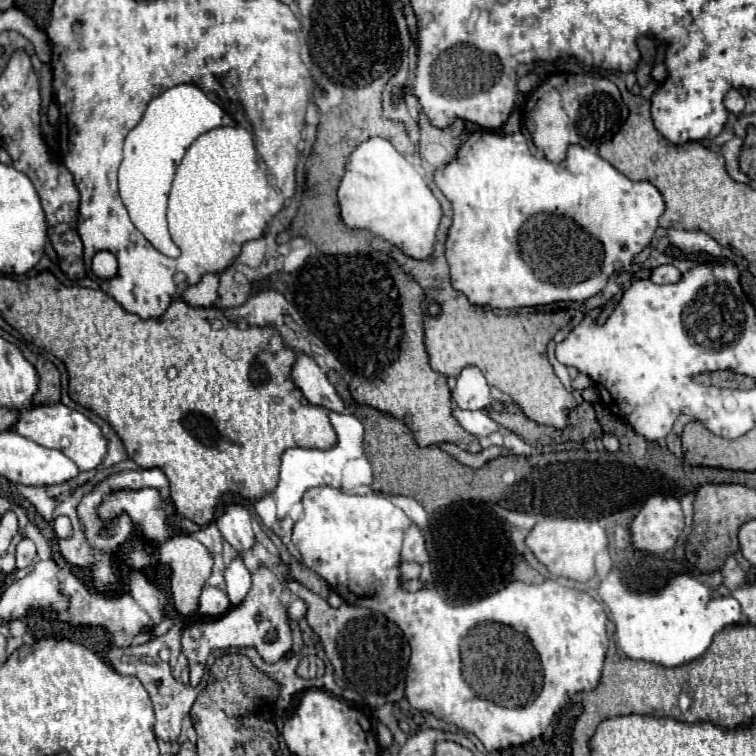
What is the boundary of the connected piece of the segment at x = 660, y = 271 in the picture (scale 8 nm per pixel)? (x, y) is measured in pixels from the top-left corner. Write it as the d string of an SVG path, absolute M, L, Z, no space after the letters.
M666 264L666 266L654 268L650 280L656 282L656 284L674 284L674 282L680 282L682 280L682 274L678 272L678 268Z

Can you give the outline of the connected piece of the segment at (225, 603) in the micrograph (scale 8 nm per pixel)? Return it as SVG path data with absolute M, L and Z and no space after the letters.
M212 586L204 588L202 600L200 600L200 608L198 608L200 616L216 618L216 616L222 616L228 608L230 608L230 600L228 600L228 596L226 596L224 590L212 588Z

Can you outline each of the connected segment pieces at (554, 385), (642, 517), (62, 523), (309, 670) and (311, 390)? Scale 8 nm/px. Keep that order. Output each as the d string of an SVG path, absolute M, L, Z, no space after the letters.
M422 112L418 114L418 126L420 126L420 136L422 136L420 152L422 152L422 162L426 170L426 182L442 204L438 240L434 246L434 254L426 260L414 260L402 254L402 250L398 248L392 248L390 256L402 266L404 272L408 272L422 286L426 294L426 300L422 302L422 316L424 316L424 332L426 332L424 344L430 356L430 366L444 376L458 376L462 372L462 366L478 366L482 374L486 374L486 382L490 382L490 386L502 390L504 394L512 396L512 400L522 408L522 412L530 420L552 426L552 428L566 428L568 412L576 408L578 402L556 378L546 358L546 344L558 332L558 322L554 320L554 314L546 312L546 314L528 314L528 316L520 316L520 314L498 316L482 306L470 304L462 292L450 286L448 264L444 258L444 238L452 222L452 210L450 210L450 202L436 188L432 174L436 168L448 162L446 158L448 152L450 156L454 156L458 148L456 142L462 144L468 132L462 132L460 124L454 124L446 130L434 128L432 122Z
M654 494L630 522L632 546L662 556L676 542L684 528L684 514L678 498Z
M60 516L60 518L56 520L56 524L54 524L54 530L56 530L58 538L70 538L70 536L74 534L74 530L72 530L72 524L70 524L70 520L68 520L66 516Z
M300 660L296 674L300 678L318 678L318 674L324 674L324 662L320 660Z
M298 356L292 368L292 378L312 406L322 406L332 412L344 412L344 402L336 394L334 386L328 382L322 368L310 356Z

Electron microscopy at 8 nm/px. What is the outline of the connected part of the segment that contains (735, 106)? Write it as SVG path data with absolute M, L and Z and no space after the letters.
M730 90L726 94L726 98L724 98L724 106L726 106L728 112L740 114L744 110L744 98L742 98L742 94L738 90Z

